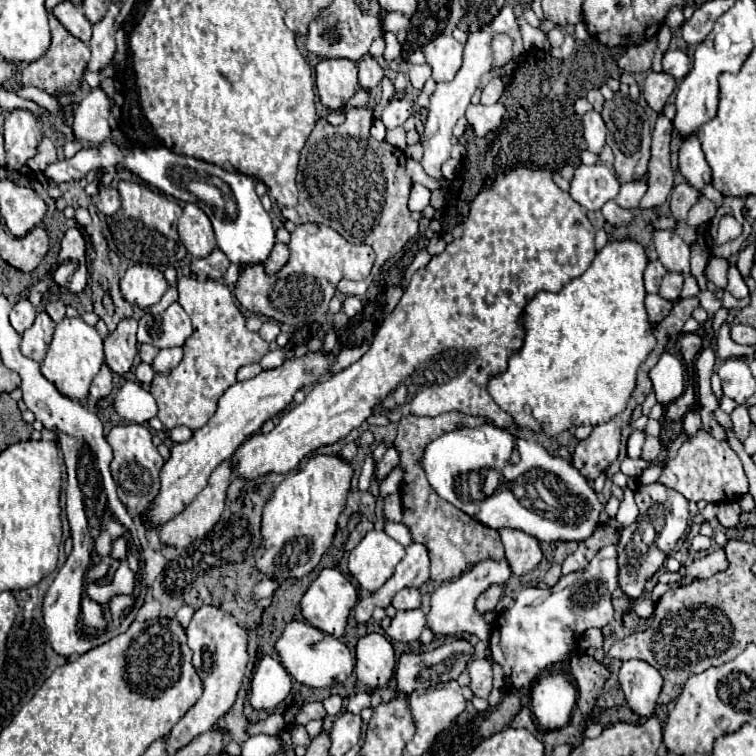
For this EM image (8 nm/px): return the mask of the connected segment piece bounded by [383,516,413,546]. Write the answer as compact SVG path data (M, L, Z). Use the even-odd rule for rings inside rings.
M383 516L383 524L385 524L385 532L391 536L391 538L395 538L395 540L399 540L403 546L409 546L411 544L411 534L409 534L409 528L403 524L403 522L391 522L389 518L385 518Z

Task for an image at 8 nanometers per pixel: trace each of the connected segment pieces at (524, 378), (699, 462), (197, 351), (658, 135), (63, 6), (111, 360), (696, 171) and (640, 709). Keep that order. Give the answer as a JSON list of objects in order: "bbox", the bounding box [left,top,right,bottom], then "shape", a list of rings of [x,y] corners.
[{"bbox":[487,242,655,438],"shape":[[[607,242],[585,274],[565,284],[557,294],[539,292],[525,306],[521,316],[521,328],[525,330],[523,346],[511,354],[507,370],[493,374],[487,386],[491,398],[513,416],[515,426],[555,438],[573,426],[605,424],[625,410],[635,388],[637,368],[655,346],[643,304],[645,266],[647,256],[637,242]]]},{"bbox":[657,430,749,502],"shape":[[[699,430],[697,434],[693,434],[677,450],[677,456],[673,456],[665,462],[657,482],[681,492],[687,500],[693,500],[693,502],[699,502],[699,500],[705,500],[705,502],[739,500],[749,490],[747,476],[743,472],[739,456],[731,450],[731,446],[727,442],[715,440],[705,430]]]},{"bbox":[151,278,269,430],"shape":[[[179,278],[177,290],[179,304],[193,322],[193,336],[183,346],[181,364],[167,376],[155,374],[151,394],[159,406],[157,416],[167,430],[181,424],[191,430],[199,430],[205,422],[209,422],[209,418],[213,418],[221,394],[237,382],[237,370],[241,366],[261,362],[261,358],[269,352],[269,344],[257,332],[247,330],[245,316],[239,310],[233,292],[225,284],[215,280],[201,282],[195,278]]]},{"bbox":[639,114,673,208],"shape":[[[659,114],[657,124],[653,128],[653,146],[651,146],[651,162],[649,162],[649,178],[647,192],[641,198],[639,208],[655,208],[661,206],[673,190],[673,170],[669,164],[669,140],[671,140],[673,124]]]},{"bbox":[53,2,91,42],"shape":[[[61,2],[53,8],[53,14],[57,16],[57,20],[81,42],[89,42],[91,38],[91,22],[85,18],[83,10],[77,8],[71,2]]]},{"bbox":[105,318,137,376],"shape":[[[133,318],[121,320],[105,338],[105,364],[117,376],[125,376],[137,356],[137,322]]]},{"bbox":[679,134,711,190],"shape":[[[691,134],[683,140],[683,146],[679,150],[679,170],[685,180],[697,190],[703,190],[703,186],[711,182],[711,168],[705,162],[705,154],[701,150],[697,134]]]},{"bbox":[619,660,663,718],"shape":[[[627,660],[619,668],[619,682],[629,708],[637,716],[651,718],[663,684],[659,672],[643,660]]]}]

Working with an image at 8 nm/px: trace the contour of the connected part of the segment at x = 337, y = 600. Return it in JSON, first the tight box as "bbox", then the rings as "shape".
{"bbox":[301,570,357,638],"shape":[[[321,570],[311,590],[301,600],[305,620],[335,638],[345,634],[347,620],[357,604],[357,590],[341,588],[341,582],[349,582],[341,572]]]}

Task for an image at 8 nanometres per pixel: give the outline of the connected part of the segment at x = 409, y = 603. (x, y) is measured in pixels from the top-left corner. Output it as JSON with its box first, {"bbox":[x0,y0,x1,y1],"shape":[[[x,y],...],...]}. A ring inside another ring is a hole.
{"bbox":[391,588,421,610],"shape":[[[419,588],[399,590],[393,596],[391,606],[395,606],[395,610],[413,610],[413,608],[419,608],[421,606],[421,592],[419,592]]]}

